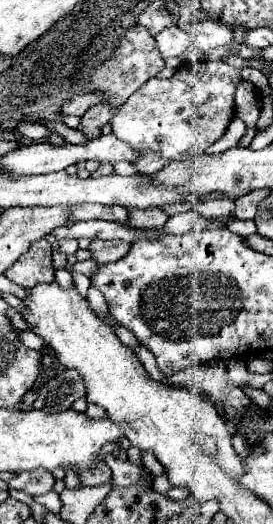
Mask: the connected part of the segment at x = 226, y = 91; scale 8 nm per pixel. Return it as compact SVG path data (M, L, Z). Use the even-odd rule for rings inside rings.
M198 63L198 65L182 65L170 79L148 79L136 93L130 95L130 99L118 109L118 113L112 117L112 133L126 141L128 145L134 145L134 149L140 149L142 157L136 161L136 169L144 175L160 171L170 161L188 159L194 155L202 155L212 143L216 143L228 123L232 121L232 109L234 109L234 91L240 81L240 75L236 69L232 69L226 63Z

